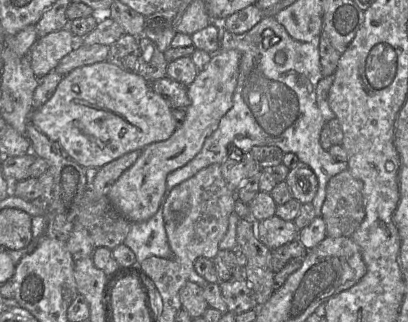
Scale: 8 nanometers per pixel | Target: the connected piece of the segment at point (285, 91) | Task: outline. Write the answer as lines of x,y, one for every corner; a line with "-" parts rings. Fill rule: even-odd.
265,16
243,34
232,34
225,29
220,50
236,50
241,55
233,105
220,120
218,128
205,140
201,151
185,166
167,176
166,192
156,214
145,222
131,223
124,244
133,251
138,265
151,256
173,257
163,219
164,203
171,189
212,164
221,165
234,149
247,153
254,146
276,146
284,154
296,154
299,161
307,164
318,178
318,190
312,201
316,217
322,216
329,180
348,169
348,162
334,160
320,143
320,133
327,122
316,102
317,84
323,77
319,37
309,42
297,41
275,17
-
267,29
272,30
275,36
263,39
263,32

